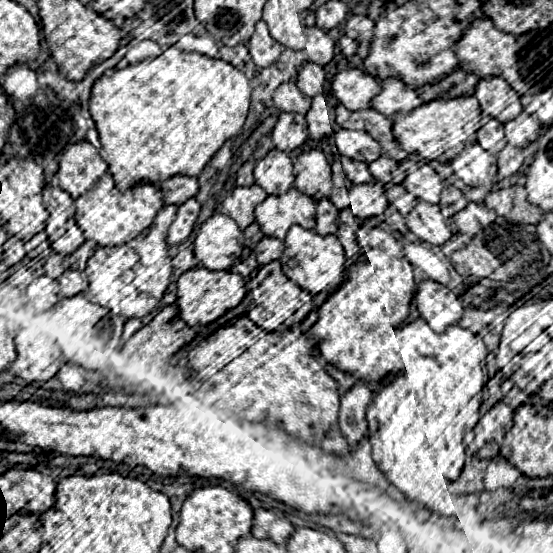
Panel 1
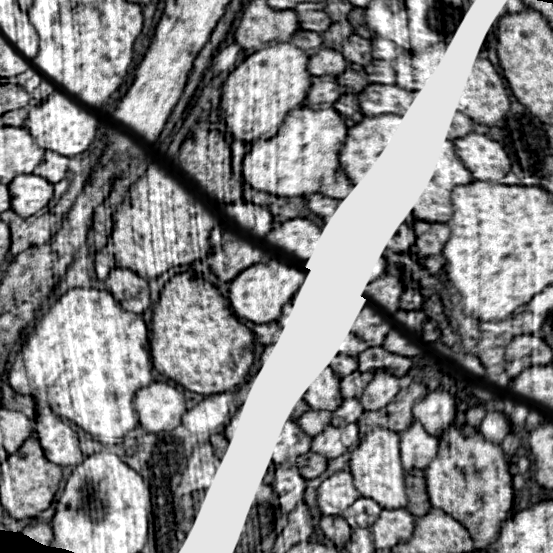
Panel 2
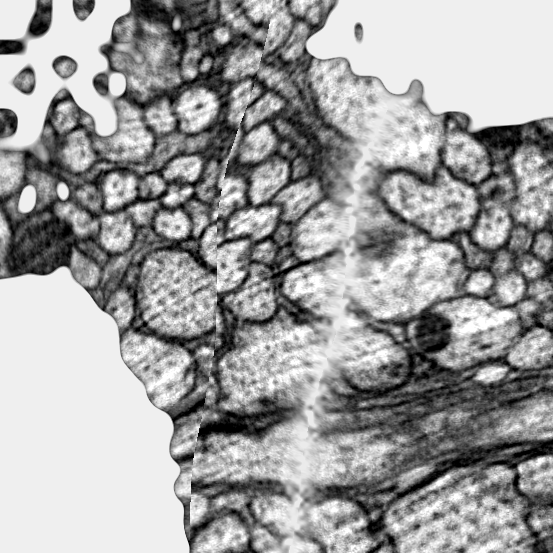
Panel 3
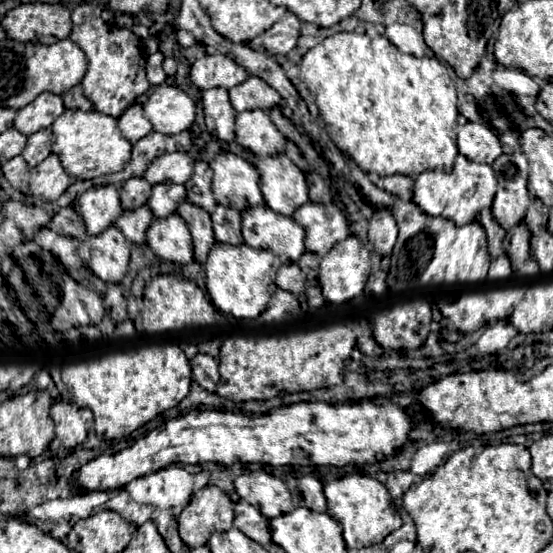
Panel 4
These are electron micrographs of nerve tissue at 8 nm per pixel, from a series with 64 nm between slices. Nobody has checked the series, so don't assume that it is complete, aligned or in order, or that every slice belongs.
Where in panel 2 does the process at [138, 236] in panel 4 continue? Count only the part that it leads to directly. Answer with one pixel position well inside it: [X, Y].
[311, 423]

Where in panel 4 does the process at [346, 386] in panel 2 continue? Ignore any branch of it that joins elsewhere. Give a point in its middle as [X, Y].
[165, 197]

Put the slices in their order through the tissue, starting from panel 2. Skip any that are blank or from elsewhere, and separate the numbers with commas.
2, 1, 3, 4

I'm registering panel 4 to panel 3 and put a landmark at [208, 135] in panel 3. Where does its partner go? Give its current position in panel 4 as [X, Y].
[186, 135]

